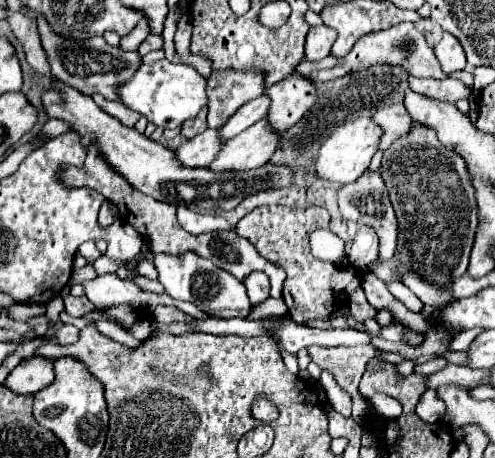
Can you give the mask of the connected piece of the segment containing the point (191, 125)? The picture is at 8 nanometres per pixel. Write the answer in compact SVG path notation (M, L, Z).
M203 108L203 112L199 112L197 118L191 118L191 120L187 120L187 122L183 122L183 126L181 126L181 136L183 136L183 138L195 138L195 136L201 134L203 130L207 130L205 116L207 116L207 108Z

